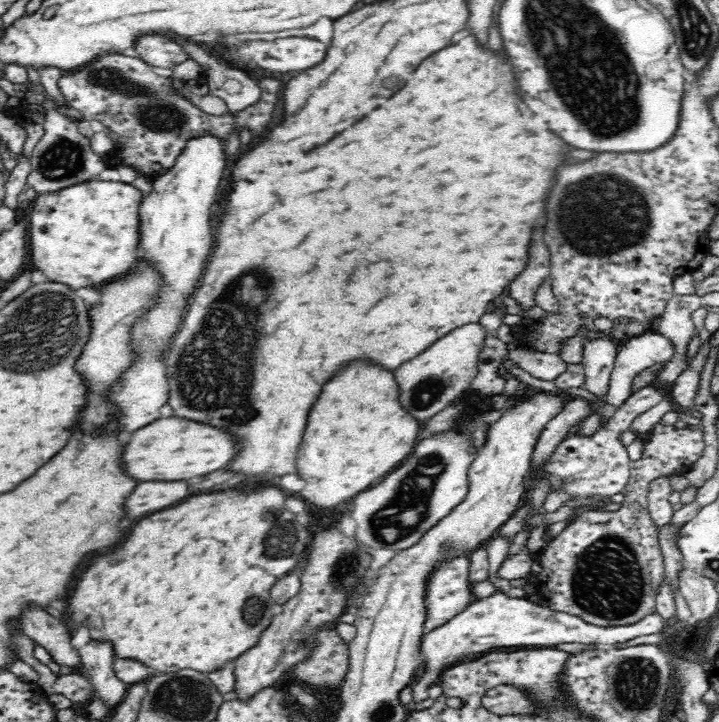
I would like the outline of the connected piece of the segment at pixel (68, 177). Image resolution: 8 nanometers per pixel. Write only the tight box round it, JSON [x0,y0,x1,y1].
[24,90,106,194]

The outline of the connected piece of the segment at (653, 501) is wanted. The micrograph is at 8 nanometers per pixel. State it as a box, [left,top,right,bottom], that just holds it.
[647,476,673,539]

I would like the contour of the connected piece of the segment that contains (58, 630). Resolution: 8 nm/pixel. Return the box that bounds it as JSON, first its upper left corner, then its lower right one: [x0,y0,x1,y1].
[24,610,81,666]

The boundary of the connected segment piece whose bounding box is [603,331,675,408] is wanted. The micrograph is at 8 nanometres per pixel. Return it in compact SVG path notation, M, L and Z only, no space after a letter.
M646 332L638 336L630 336L624 342L621 342L614 362L614 370L611 374L606 392L603 394L603 402L608 405L614 405L618 408L626 402L626 399L632 394L632 384L634 378L646 368L653 368L656 364L661 364L672 360L674 348L670 345L668 338L665 338L658 332Z

